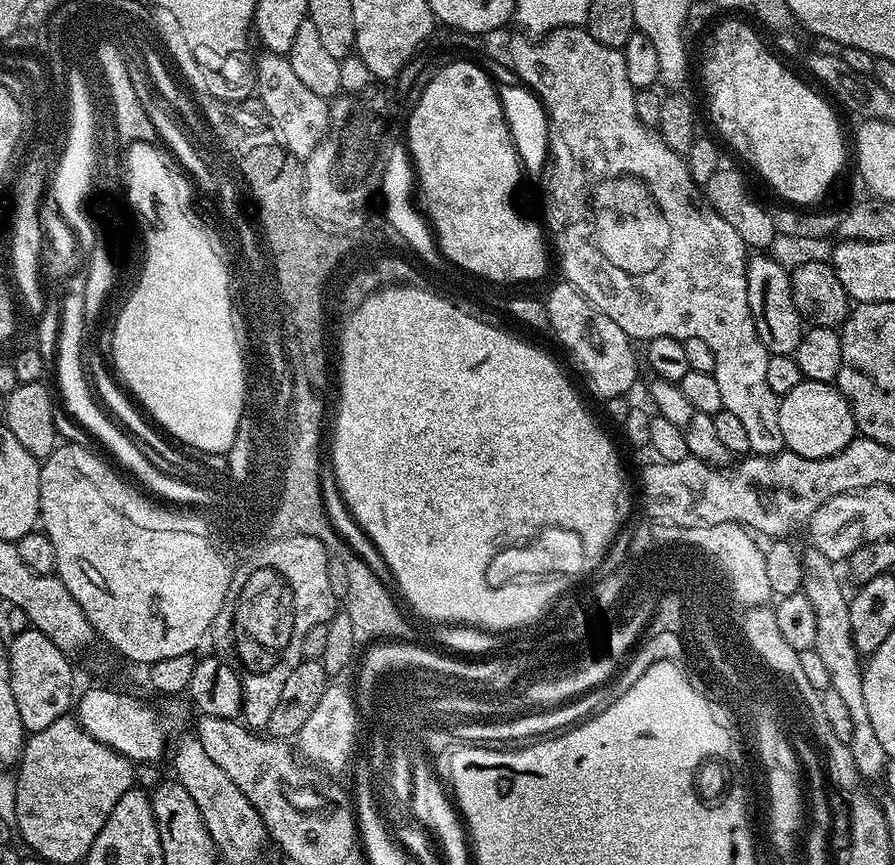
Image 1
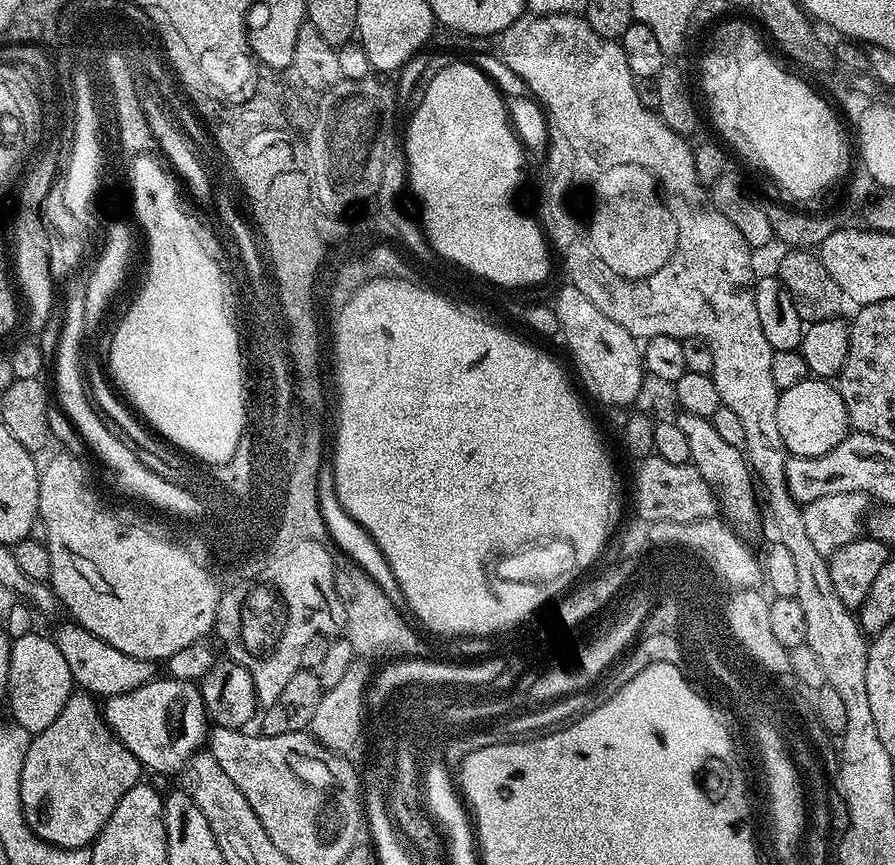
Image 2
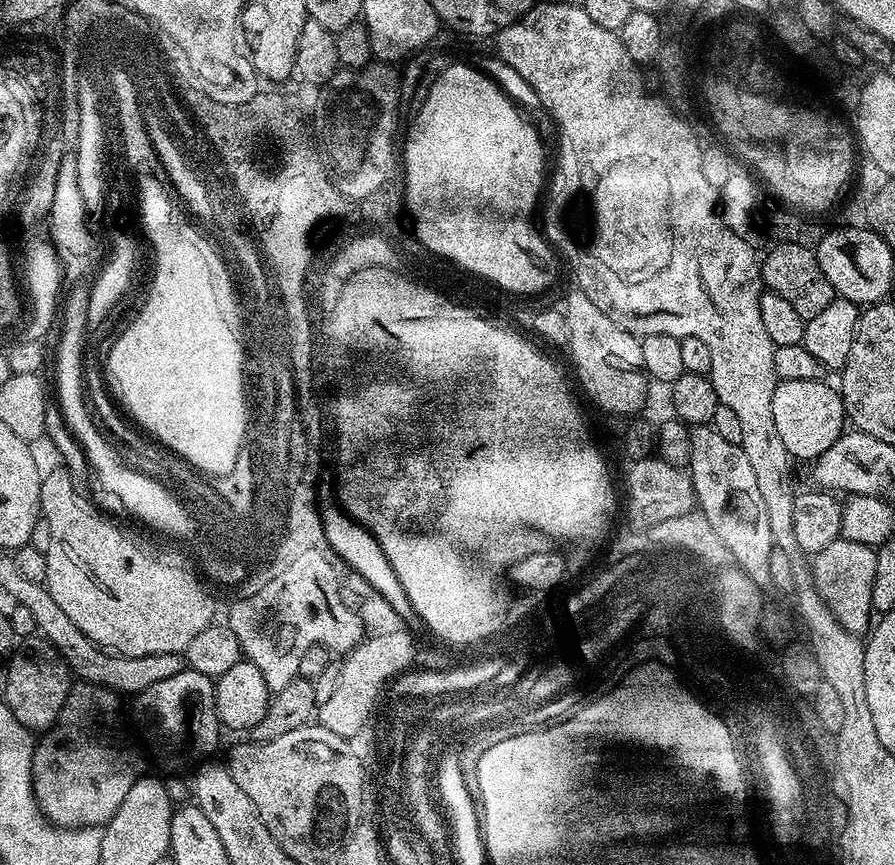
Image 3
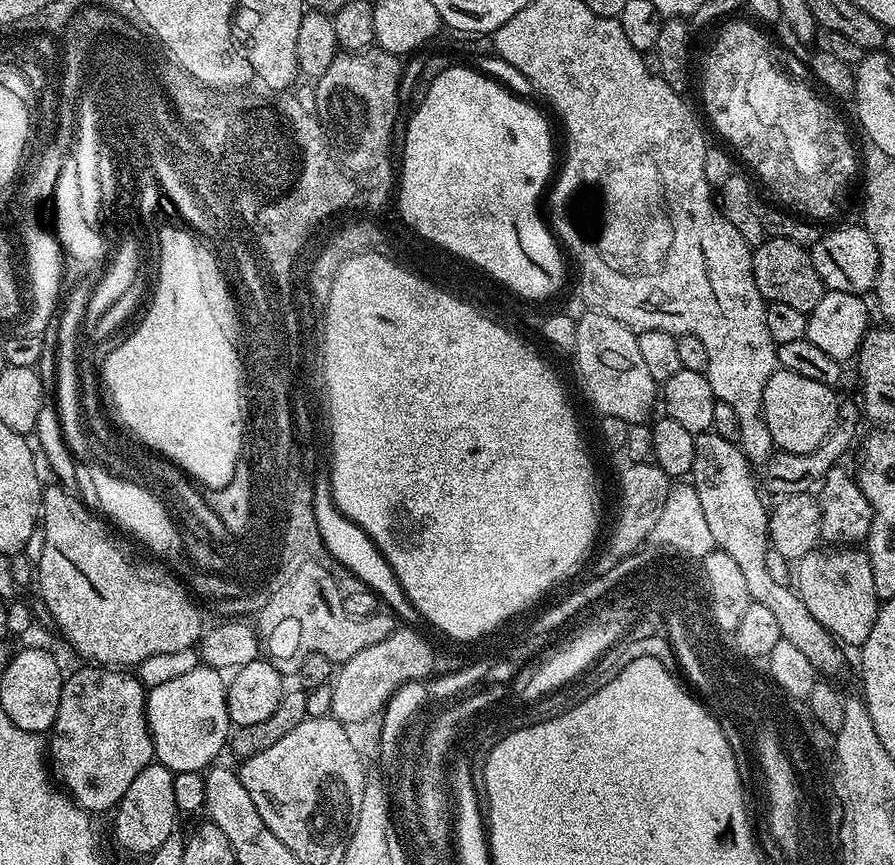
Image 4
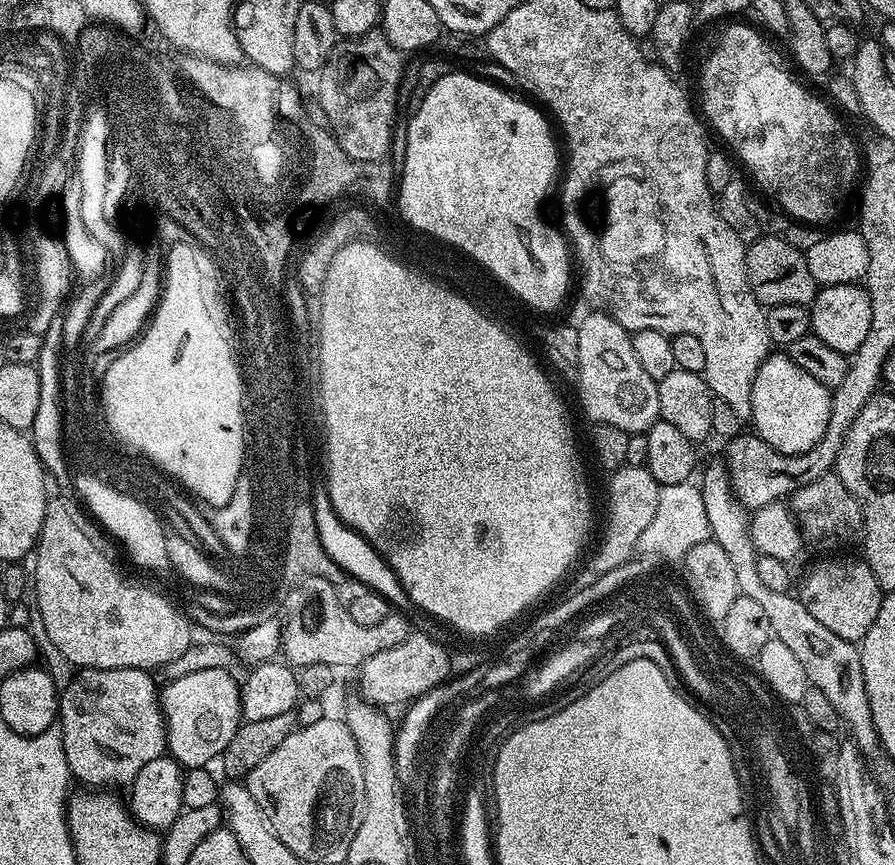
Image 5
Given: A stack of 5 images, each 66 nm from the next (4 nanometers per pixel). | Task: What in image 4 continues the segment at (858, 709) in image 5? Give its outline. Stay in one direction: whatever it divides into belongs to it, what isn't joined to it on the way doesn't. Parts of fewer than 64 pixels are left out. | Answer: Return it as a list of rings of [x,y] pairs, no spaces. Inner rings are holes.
[[[711,430],[696,436],[690,483],[696,489],[716,546],[730,554],[734,562],[738,562],[738,567],[742,569],[742,579],[746,582],[749,601],[767,606],[773,612],[782,639],[798,646],[798,650],[802,650],[802,654],[806,654],[806,658],[810,658],[810,662],[825,677],[836,678],[832,676],[838,675],[844,668],[845,649],[806,610],[791,587],[774,582],[774,578],[766,574],[766,554],[770,551],[770,512],[767,507],[764,509],[764,500],[752,481],[753,470],[753,465],[749,464],[737,441],[722,438]]]

